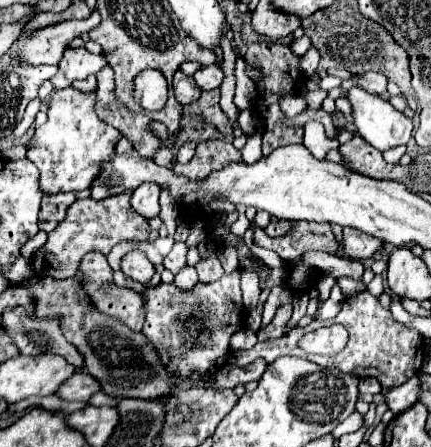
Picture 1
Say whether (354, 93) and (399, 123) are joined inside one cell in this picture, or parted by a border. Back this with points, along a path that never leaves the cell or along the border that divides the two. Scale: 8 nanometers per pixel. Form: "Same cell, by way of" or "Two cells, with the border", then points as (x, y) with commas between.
Same cell, by way of (377, 110)

